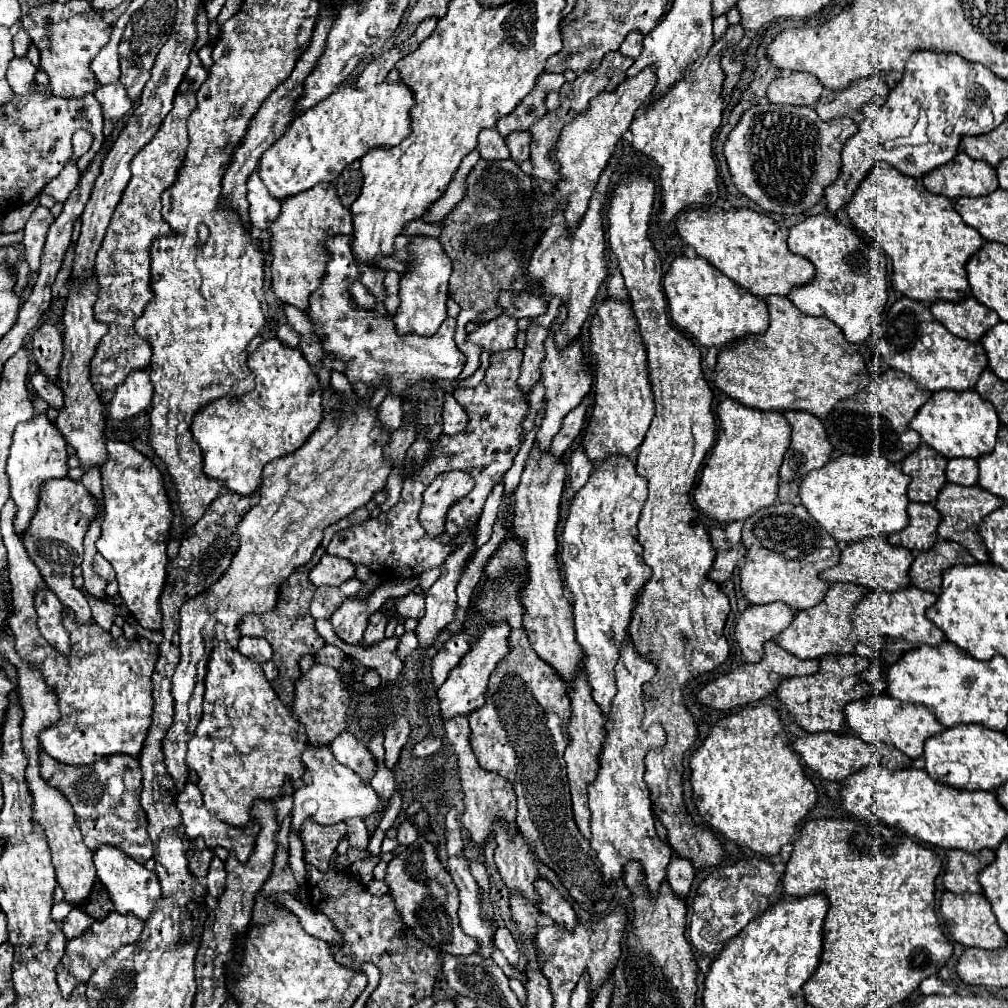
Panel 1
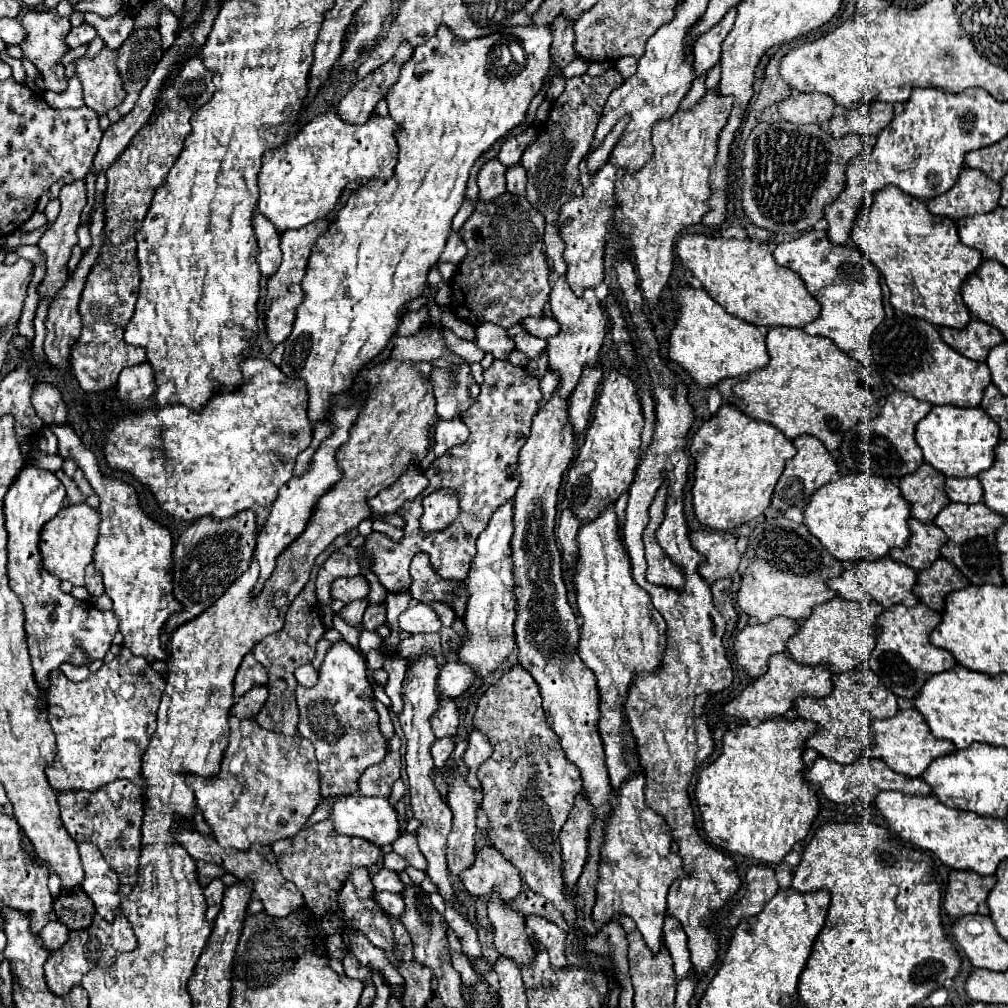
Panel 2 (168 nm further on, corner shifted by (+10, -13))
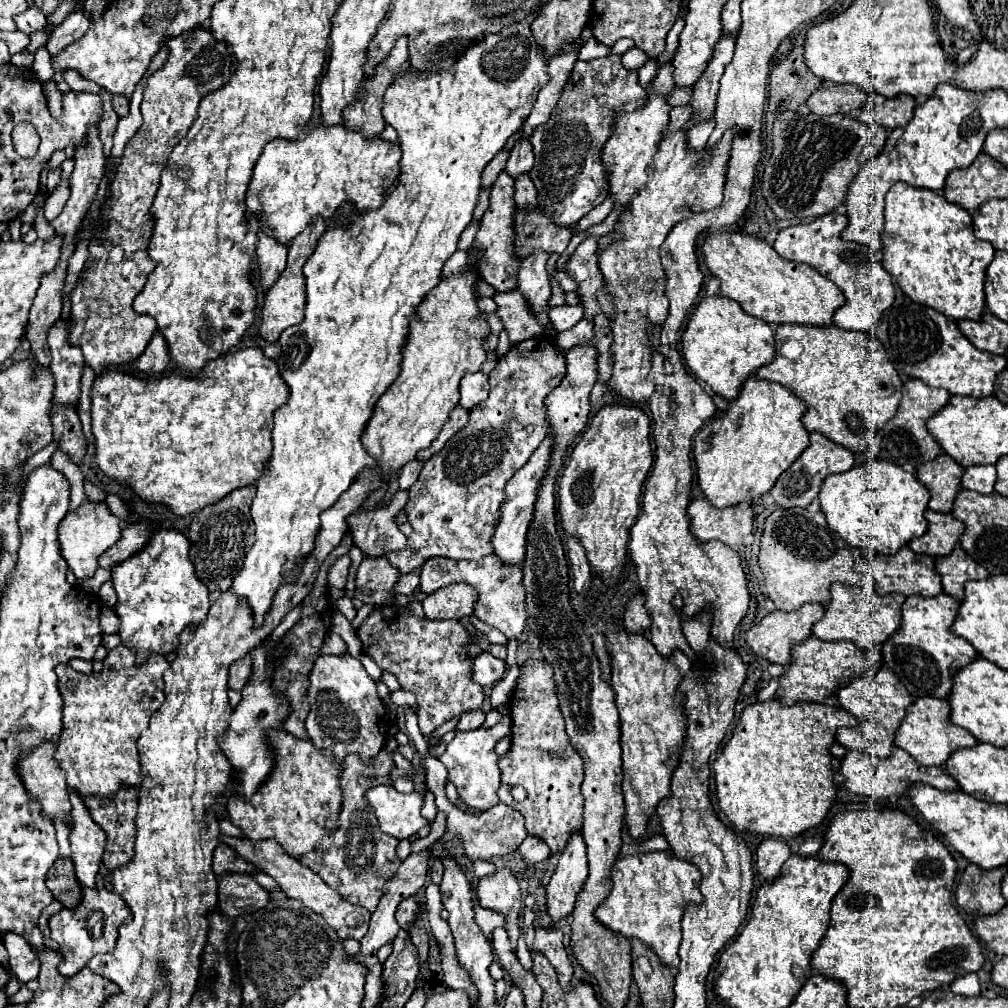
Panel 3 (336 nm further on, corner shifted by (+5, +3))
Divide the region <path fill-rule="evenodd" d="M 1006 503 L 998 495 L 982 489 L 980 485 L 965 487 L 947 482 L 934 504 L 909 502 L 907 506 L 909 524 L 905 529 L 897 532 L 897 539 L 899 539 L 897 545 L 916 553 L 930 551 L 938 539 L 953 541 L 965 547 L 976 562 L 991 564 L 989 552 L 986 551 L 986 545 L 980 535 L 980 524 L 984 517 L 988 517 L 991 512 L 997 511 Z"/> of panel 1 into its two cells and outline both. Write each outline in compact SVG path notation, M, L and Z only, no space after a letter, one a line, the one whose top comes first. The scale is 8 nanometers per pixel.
M947 482L939 492L936 501L934 501L935 509L942 515L941 524L937 529L938 538L961 544L978 563L991 564L989 552L986 551L986 545L984 545L980 535L980 524L984 517L988 517L991 512L997 511L1006 503L998 495L993 495L986 489L982 489L980 485L965 487L964 485Z
M909 502L907 514L909 524L897 532L897 545L914 553L930 551L939 539L937 529L941 524L941 513L934 504Z

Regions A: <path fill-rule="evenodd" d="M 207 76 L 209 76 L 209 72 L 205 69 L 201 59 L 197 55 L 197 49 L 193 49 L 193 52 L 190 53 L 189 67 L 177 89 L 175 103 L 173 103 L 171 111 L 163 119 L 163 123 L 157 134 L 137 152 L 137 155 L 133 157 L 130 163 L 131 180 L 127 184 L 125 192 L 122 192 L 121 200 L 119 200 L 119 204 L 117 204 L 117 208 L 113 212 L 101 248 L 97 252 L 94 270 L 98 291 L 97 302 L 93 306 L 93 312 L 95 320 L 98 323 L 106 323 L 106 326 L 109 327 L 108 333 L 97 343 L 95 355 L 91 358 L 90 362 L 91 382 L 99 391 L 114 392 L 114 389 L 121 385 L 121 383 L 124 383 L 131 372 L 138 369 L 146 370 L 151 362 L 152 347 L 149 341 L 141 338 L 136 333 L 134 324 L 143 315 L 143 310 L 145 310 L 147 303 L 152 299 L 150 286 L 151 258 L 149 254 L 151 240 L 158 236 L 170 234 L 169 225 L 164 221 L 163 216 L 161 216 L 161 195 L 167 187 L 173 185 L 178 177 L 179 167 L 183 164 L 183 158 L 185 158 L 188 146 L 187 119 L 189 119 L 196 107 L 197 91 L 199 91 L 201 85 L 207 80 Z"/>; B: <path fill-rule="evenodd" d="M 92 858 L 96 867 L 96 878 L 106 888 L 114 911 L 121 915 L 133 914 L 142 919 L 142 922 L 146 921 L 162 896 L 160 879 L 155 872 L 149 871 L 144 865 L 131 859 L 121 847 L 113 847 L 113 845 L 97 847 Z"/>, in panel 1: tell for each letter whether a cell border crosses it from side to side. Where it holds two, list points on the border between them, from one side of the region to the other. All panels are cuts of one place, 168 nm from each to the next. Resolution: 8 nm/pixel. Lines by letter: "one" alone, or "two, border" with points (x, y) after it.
A: one
B: one

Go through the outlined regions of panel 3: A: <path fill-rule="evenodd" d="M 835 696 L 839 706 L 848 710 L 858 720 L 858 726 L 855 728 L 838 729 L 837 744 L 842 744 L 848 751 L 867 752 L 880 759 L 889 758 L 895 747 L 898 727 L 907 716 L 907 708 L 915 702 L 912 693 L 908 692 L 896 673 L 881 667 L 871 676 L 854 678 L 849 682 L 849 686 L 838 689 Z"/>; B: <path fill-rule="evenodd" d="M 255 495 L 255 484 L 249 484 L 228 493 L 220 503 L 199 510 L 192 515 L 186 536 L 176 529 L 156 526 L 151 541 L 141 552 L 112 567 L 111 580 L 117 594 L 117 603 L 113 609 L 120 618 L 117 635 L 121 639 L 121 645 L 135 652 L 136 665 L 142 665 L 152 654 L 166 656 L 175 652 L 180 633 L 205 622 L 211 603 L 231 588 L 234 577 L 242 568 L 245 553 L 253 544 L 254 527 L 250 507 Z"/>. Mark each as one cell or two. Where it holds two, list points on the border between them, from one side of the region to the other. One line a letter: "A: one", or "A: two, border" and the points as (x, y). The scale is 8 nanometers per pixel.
A: one
B: two, border (186, 536), (189, 542), (189, 559), (194, 566), (195, 574), (207, 587), (212, 601)

